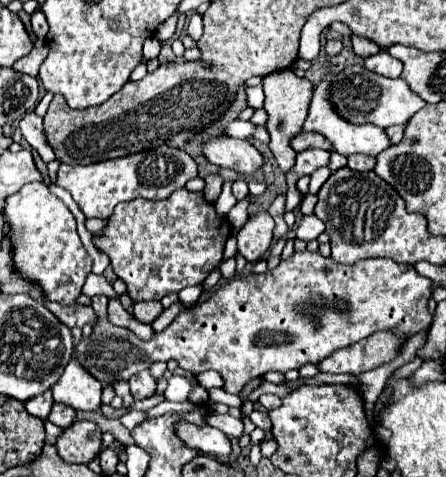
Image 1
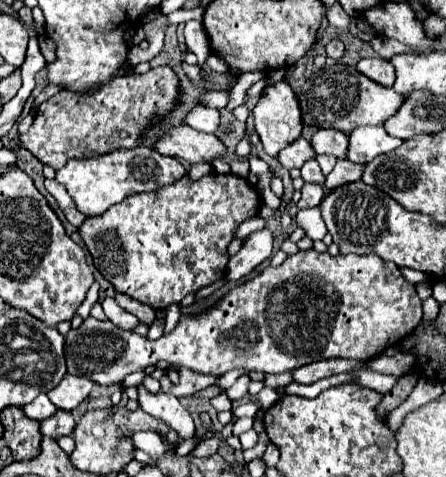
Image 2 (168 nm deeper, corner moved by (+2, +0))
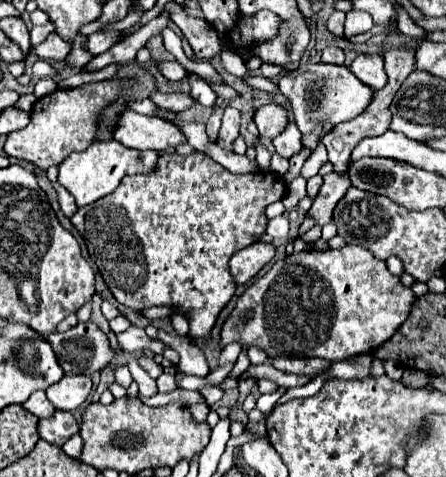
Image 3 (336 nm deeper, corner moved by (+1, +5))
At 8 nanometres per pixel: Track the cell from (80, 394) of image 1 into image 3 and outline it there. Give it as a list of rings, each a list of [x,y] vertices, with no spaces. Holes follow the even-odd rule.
[[[64,375],[62,381],[50,385],[46,395],[56,409],[74,411],[78,409],[92,389],[92,381],[86,375]]]

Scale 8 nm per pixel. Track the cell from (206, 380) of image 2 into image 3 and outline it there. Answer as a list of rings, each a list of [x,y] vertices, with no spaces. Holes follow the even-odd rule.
[[[234,343],[226,345],[226,347],[222,349],[222,357],[218,359],[218,365],[224,367],[224,365],[228,365],[228,363],[236,363],[240,353],[242,353],[242,347],[240,347],[240,345],[234,345]]]

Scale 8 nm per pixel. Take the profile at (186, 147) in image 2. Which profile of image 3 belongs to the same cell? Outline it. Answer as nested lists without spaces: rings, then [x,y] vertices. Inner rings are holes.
[[[132,109],[122,113],[114,139],[132,147],[132,149],[154,149],[158,153],[176,149],[180,143],[186,143],[184,131],[162,117],[146,117]]]

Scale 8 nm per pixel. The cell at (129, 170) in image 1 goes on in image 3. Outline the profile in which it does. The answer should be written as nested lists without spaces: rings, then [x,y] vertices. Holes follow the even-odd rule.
[[[94,141],[86,151],[80,153],[70,153],[62,163],[60,163],[60,171],[58,171],[58,183],[62,187],[66,187],[74,199],[78,207],[90,205],[94,201],[98,201],[100,197],[106,197],[110,193],[114,193],[120,185],[120,181],[126,175],[136,175],[136,173],[152,173],[156,169],[158,163],[158,153],[154,151],[138,151],[138,149],[130,149],[126,145],[122,145],[120,141]]]

